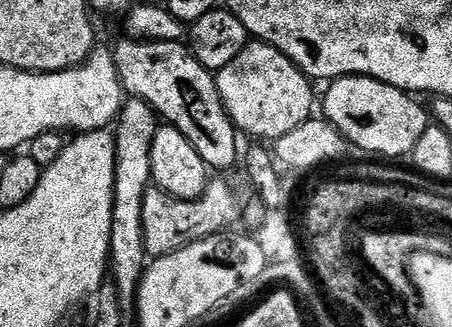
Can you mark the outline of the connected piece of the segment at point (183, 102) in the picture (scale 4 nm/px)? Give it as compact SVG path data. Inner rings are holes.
M123 38L119 45L114 45L113 51L123 91L128 97L143 100L156 116L181 130L208 169L234 166L235 159L238 161L241 156L237 129L221 102L213 73L197 62L186 43Z

